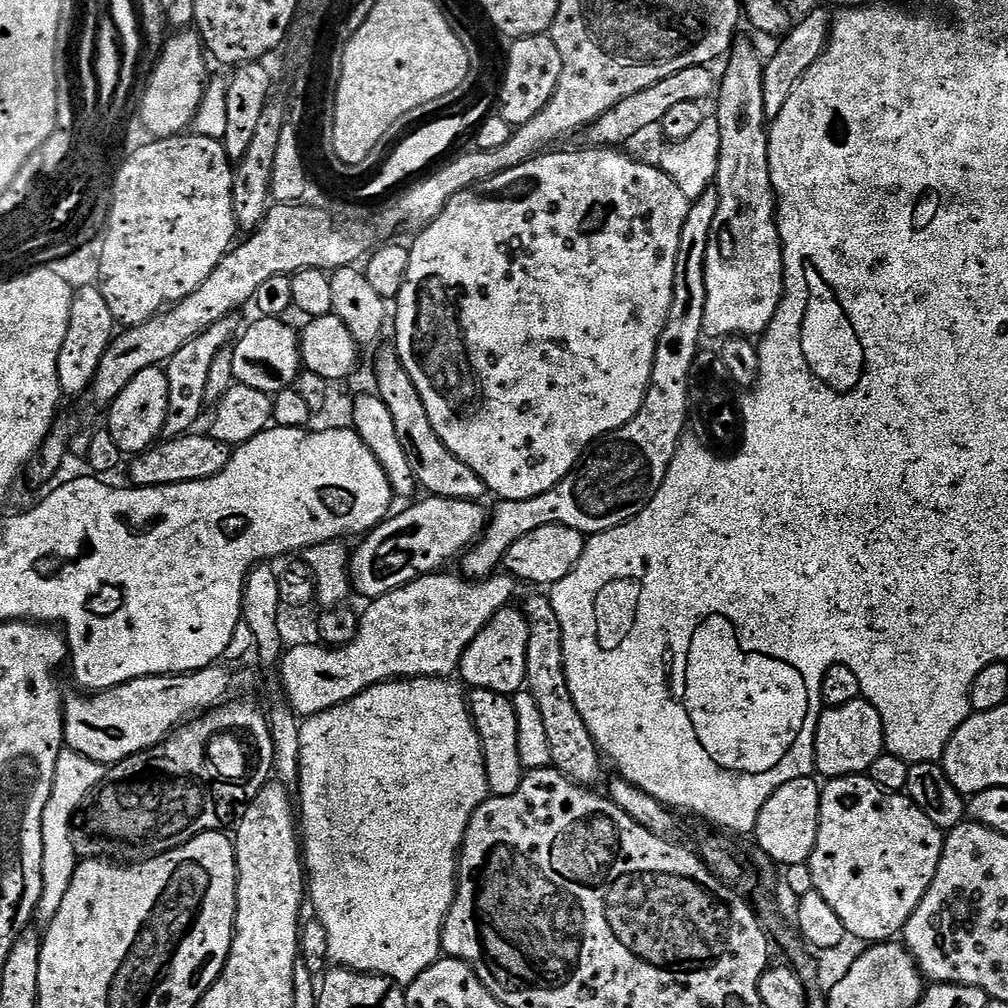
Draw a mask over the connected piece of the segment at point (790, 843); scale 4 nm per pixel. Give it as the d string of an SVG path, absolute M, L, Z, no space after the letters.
M812 776L794 778L794 782L786 782L786 786L776 788L774 794L762 806L756 819L754 839L760 847L759 851L767 856L773 865L807 864L818 838L818 822L820 821L821 785L815 784Z

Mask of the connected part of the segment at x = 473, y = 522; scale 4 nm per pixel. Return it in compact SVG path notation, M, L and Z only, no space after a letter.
M429 495L423 499L404 506L400 513L389 515L357 543L361 544L356 552L354 548L348 562L351 587L356 592L375 598L390 594L390 590L398 590L419 576L439 573L443 564L450 563L455 556L463 557L484 535L490 516L487 511L484 513L483 503Z

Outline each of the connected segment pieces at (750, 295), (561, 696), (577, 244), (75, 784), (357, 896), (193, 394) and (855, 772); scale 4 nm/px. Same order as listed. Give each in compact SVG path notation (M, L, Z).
M743 38L733 43L718 80L714 118L720 127L716 190L720 201L706 249L704 336L760 336L784 293L784 251L776 222L776 192L770 178L768 121L762 90L764 62Z
M551 595L528 596L522 603L522 611L528 623L528 645L526 646L527 692L538 702L538 711L542 713L542 723L546 725L546 738L550 741L551 767L564 775L567 780L579 788L592 788L600 780L600 760L602 753L596 747L594 738L570 694L570 686L564 669L564 651L562 650L562 626L558 614L554 614Z
M585 147L576 150L580 152L556 151L560 150L549 150L537 156L535 160L528 160L525 164L514 166L502 174L504 180L533 180L536 183L536 189L529 196L520 196L517 200L483 200L480 196L471 196L473 193L465 190L458 193L454 198L450 198L450 202L442 210L442 214L438 214L438 218L427 221L419 229L419 232L421 231L420 237L413 244L410 244L408 248L410 270L406 270L406 282L402 282L402 290L394 301L394 307L396 307L396 341L394 341L394 347L397 354L402 358L402 366L406 366L406 374L410 374L410 378L414 378L414 386L418 386L418 394L422 394L422 406L426 406L430 426L434 426L438 438L442 438L444 445L459 460L466 462L466 466L470 466L470 470L474 470L474 474L478 474L482 478L485 489L491 495L493 492L496 498L500 500L529 500L538 494L546 494L546 490L550 490L558 482L562 482L562 478L566 478L566 474L572 472L572 469L579 464L580 457L593 444L601 438L611 437L614 430L626 426L626 422L630 422L630 418L634 418L638 414L638 410L646 398L658 338L662 334L662 330L666 326L666 318L670 314L670 302L674 298L674 274L676 273L675 263L678 261L679 240L682 238L682 230L686 225L690 207L686 194L682 194L682 190L675 184L674 178L670 178L670 174L663 172L655 163L643 164L642 161L627 156L624 153L627 151L615 148Z
M71 750L58 754L50 802L46 802L46 810L42 810L42 898L38 898L34 917L37 925L40 923L40 926L46 926L54 922L54 914L58 914L62 898L66 898L66 890L70 890L70 882L74 878L78 863L76 844L72 841L72 815L79 810L80 803L83 800L87 801L99 788L105 775L105 765L94 762L82 754Z
M425 678L419 682L389 682L379 685L375 688L368 688L362 694L334 706L317 716L309 716L300 725L300 737L302 738L302 750L300 751L300 778L298 789L300 788L300 800L298 796L298 824L302 829L302 859L306 869L306 896L310 901L310 908L314 911L315 919L320 921L322 926L326 926L328 935L328 959L333 965L348 968L351 972L372 972L375 976L385 976L390 978L395 984L407 986L413 984L418 978L418 974L425 972L429 966L441 959L442 949L442 930L444 929L444 919L450 910L450 906L456 901L456 878L458 875L458 861L460 859L460 847L464 845L464 835L470 826L470 818L478 806L488 799L488 779L486 778L486 766L484 765L484 755L480 749L480 739L478 730L472 721L472 711L468 709L468 697L463 687L455 688L454 685L448 684L444 678Z
M227 318L214 322L210 330L198 334L178 354L174 354L166 362L168 373L168 385L170 386L170 402L166 406L166 422L162 433L163 439L172 440L175 436L182 436L193 431L192 428L200 420L200 415L206 411L204 399L206 398L206 381L210 374L210 365L218 354L229 347L237 339L238 327L236 328L235 319Z
M869 700L846 702L846 706L824 708L816 727L816 767L824 778L858 776L867 773L877 758L885 755L884 723Z

